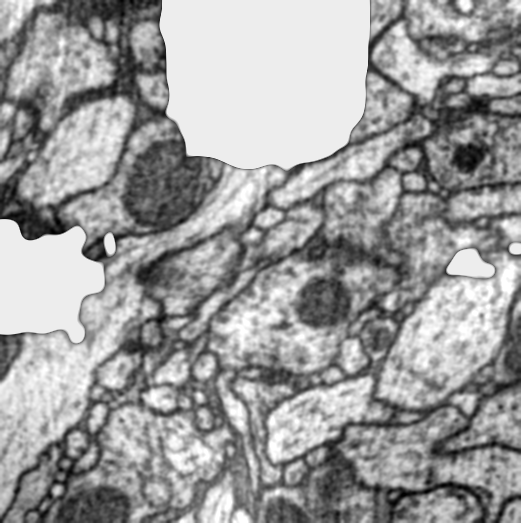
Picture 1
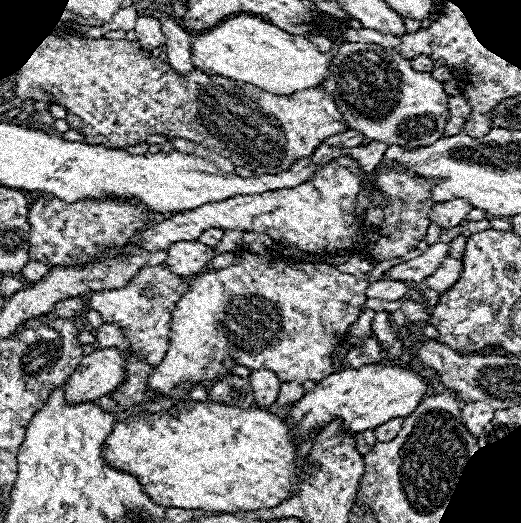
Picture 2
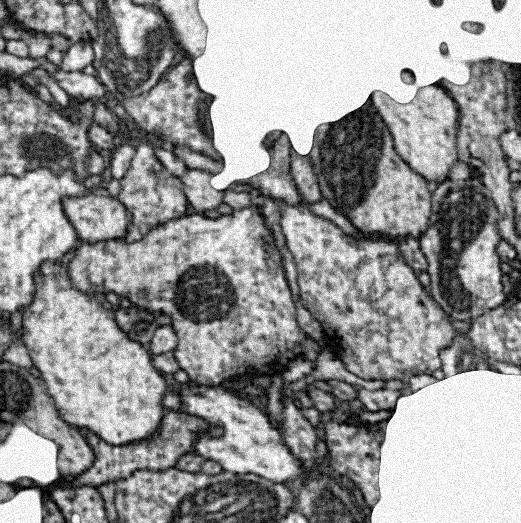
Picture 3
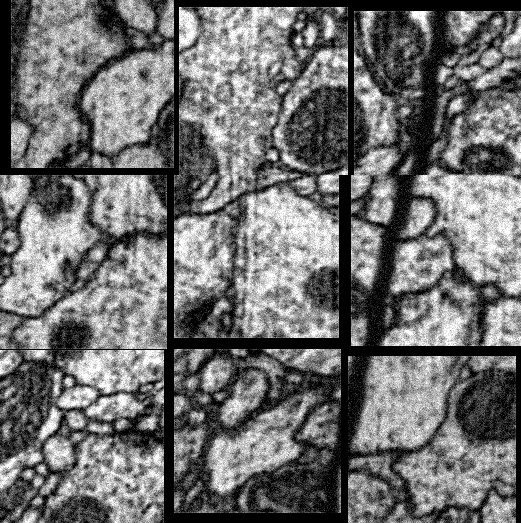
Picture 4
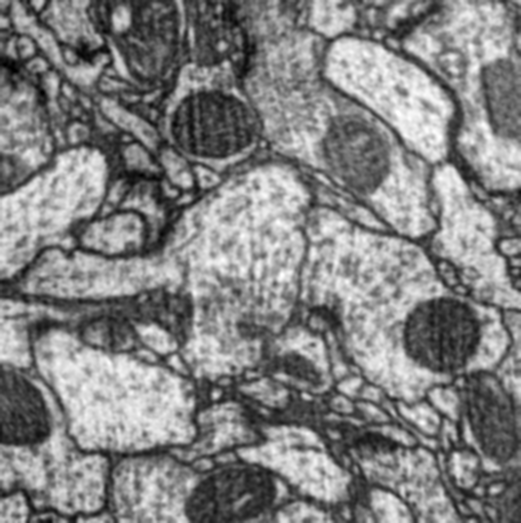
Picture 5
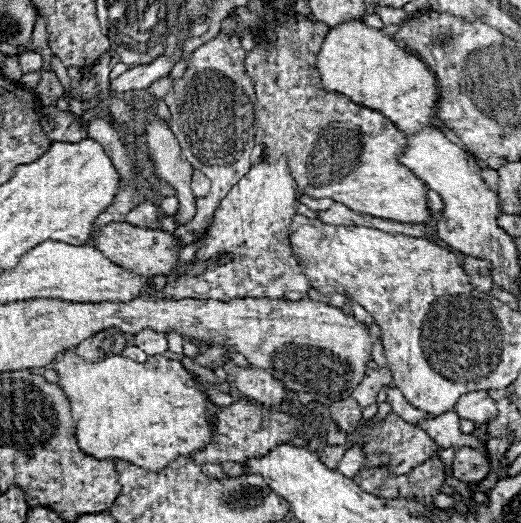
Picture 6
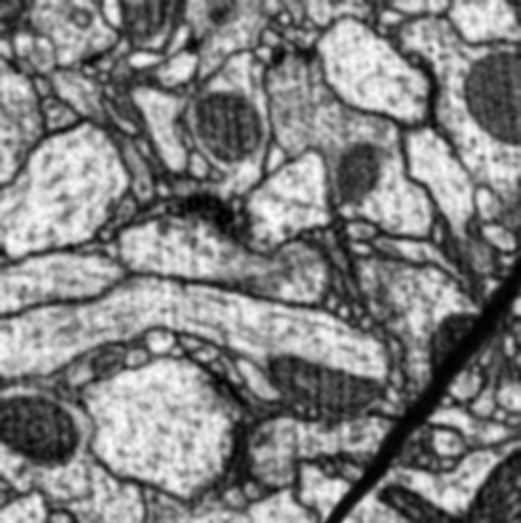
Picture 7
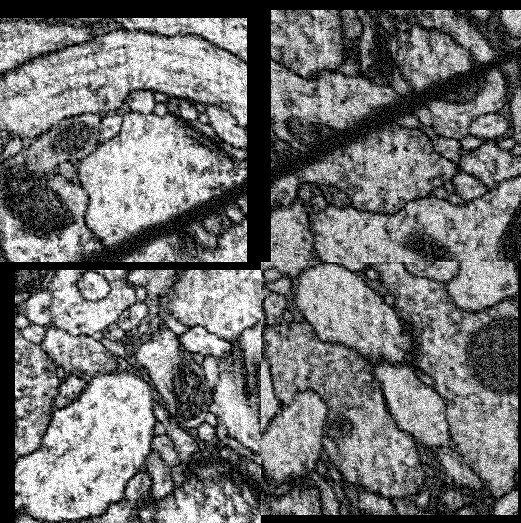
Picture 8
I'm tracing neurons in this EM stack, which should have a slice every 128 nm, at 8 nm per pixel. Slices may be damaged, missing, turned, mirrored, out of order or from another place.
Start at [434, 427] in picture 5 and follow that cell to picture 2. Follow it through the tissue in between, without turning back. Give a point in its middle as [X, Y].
[416, 268]

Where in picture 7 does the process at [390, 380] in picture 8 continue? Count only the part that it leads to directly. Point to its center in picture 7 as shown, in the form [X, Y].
[432, 161]

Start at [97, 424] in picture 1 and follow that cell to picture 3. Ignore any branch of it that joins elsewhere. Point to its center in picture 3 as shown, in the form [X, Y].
[387, 330]

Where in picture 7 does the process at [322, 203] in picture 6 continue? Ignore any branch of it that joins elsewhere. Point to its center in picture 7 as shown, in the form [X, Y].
[359, 230]

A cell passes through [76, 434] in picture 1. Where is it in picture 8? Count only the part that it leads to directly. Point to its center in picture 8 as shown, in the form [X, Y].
[466, 184]

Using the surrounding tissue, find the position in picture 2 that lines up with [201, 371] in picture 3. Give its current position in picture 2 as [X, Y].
[312, 376]

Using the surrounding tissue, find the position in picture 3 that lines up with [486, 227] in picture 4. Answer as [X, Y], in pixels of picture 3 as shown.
[26, 229]

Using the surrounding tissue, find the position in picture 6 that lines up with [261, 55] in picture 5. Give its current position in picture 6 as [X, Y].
[268, 33]

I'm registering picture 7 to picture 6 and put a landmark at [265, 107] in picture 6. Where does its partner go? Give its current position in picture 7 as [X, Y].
[280, 117]

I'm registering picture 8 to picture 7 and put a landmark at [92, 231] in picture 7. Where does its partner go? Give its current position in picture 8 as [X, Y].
[106, 505]

